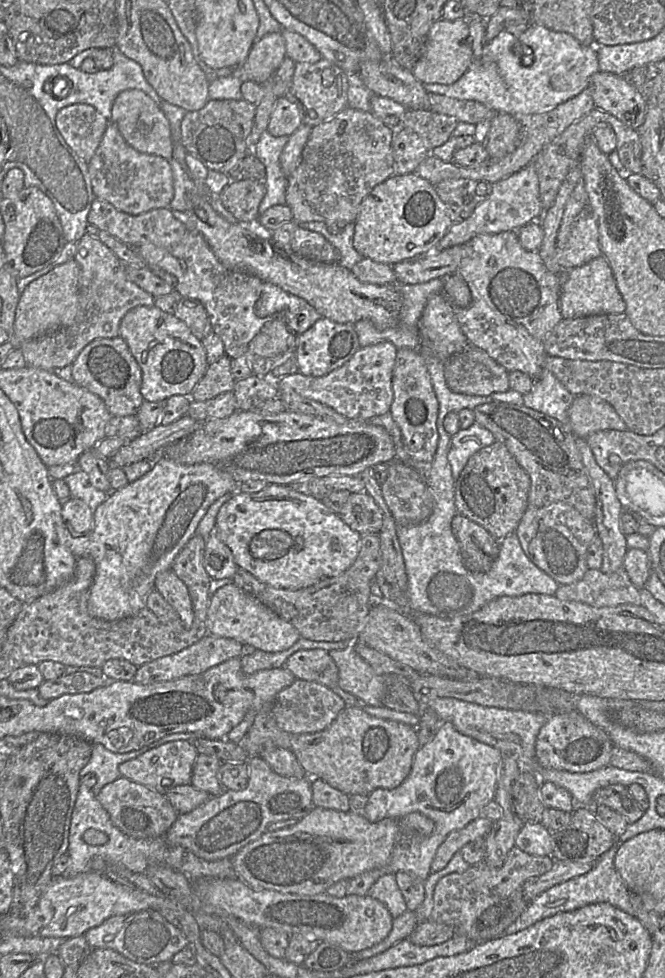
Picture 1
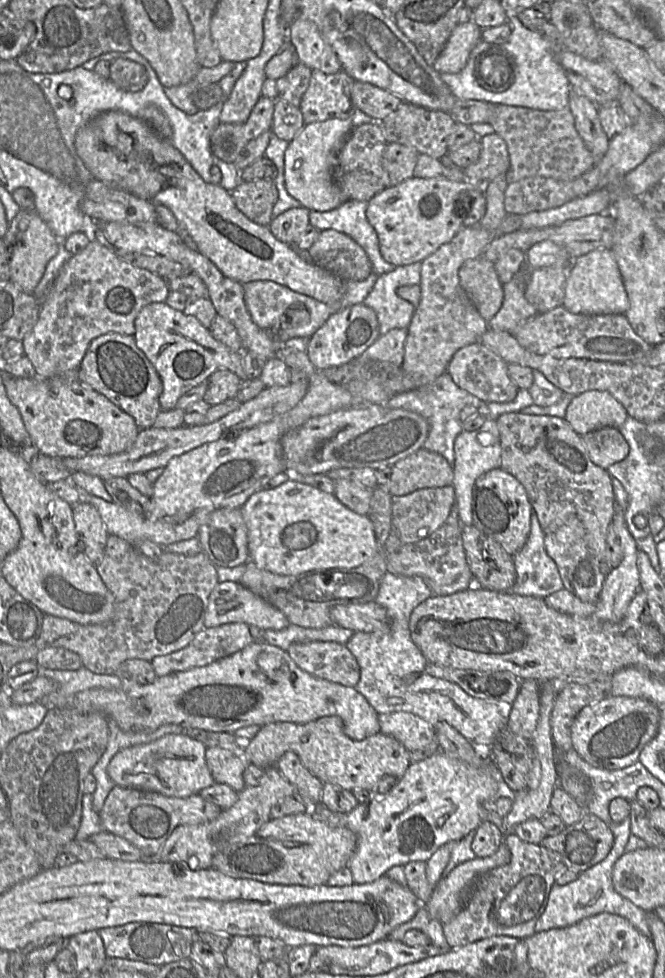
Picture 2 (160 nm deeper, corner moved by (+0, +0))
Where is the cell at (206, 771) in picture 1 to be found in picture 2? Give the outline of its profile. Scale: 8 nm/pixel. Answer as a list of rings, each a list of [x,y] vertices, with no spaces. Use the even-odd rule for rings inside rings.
[[[243,745],[234,748],[207,748],[205,759],[216,783],[226,784],[237,792],[246,787],[243,772],[250,762]]]

